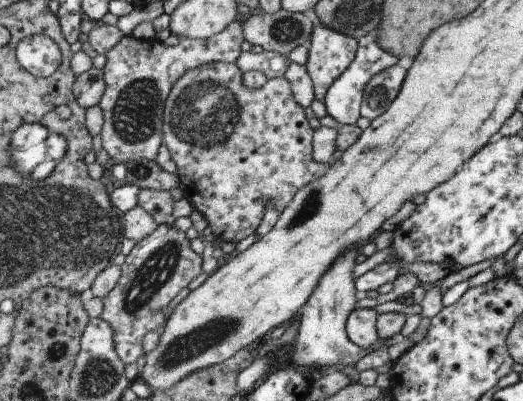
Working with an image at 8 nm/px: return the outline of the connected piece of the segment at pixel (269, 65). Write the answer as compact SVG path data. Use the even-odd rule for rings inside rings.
M242 51L237 65L243 73L248 71L260 71L266 75L272 74L274 70L282 67L282 78L286 76L289 66L292 64L290 56L276 51L262 51L254 54L251 51Z

